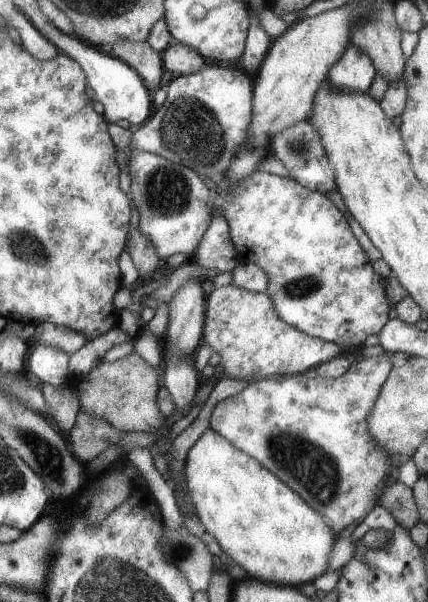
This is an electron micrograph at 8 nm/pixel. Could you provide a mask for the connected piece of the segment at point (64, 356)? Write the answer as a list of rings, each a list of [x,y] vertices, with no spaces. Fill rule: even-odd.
[[[37,346],[30,349],[26,373],[35,376],[43,385],[59,386],[69,380],[70,355],[56,347]]]

